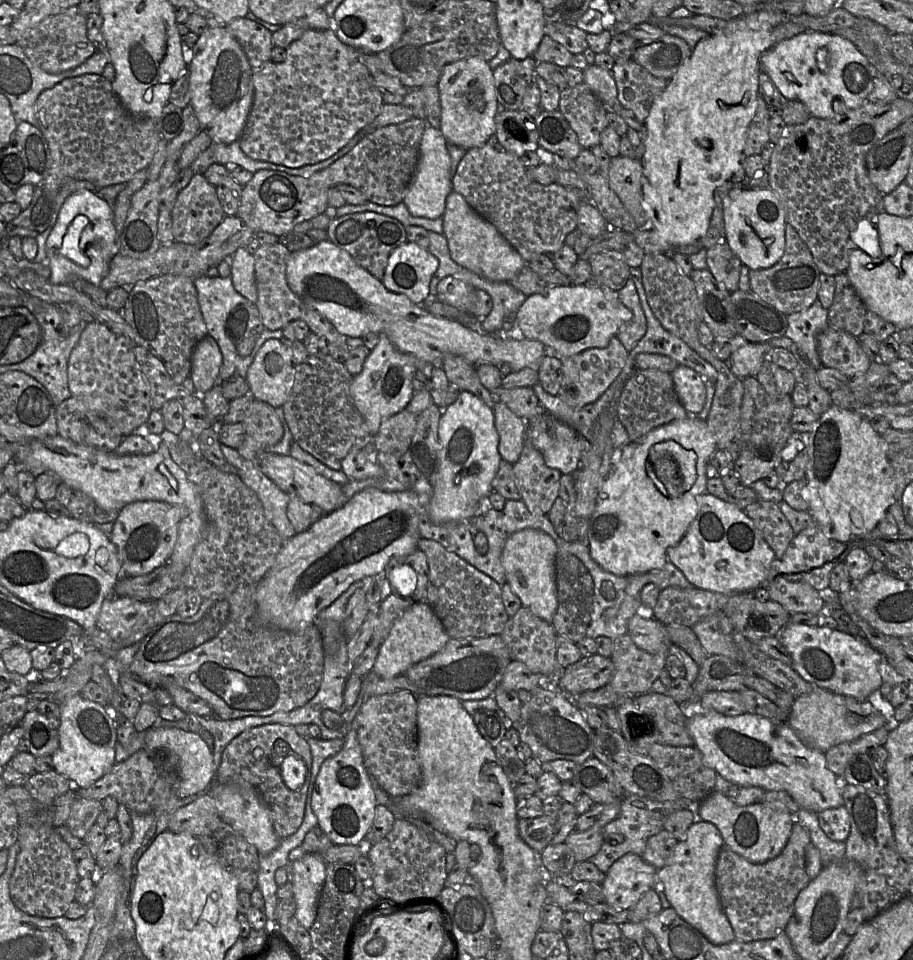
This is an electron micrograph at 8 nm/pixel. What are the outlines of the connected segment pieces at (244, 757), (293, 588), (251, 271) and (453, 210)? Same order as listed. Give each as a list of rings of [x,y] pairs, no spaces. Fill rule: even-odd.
[[[265,724],[242,732],[225,747],[216,770],[215,781],[247,784],[255,788],[270,809],[275,833],[280,839],[284,839],[294,834],[303,822],[311,767],[310,747],[306,740],[298,735],[294,726]],[[290,754],[299,756],[306,769],[304,784],[297,790],[290,790],[285,785],[279,769],[282,759]]]
[[[374,487],[365,488],[349,498],[342,507],[326,514],[320,520],[313,523],[304,532],[295,534],[290,539],[284,541],[273,566],[257,584],[255,602],[258,620],[266,625],[283,630],[300,631],[305,629],[307,626],[314,624],[318,614],[334,602],[350,585],[383,573],[389,566],[391,567],[394,561],[397,561],[396,559],[404,558],[418,549],[420,537],[417,520],[417,499],[412,491],[387,492]]]
[[[239,247],[231,256],[231,279],[235,290],[252,304],[257,301],[255,260],[245,247]]]
[[[454,190],[447,197],[442,219],[452,259],[471,272],[494,282],[509,282],[527,264],[496,227],[476,213]]]

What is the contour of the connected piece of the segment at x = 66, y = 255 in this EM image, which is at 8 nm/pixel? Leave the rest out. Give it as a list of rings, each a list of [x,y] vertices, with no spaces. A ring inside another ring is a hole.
[[[88,190],[71,194],[65,200],[46,241],[46,261],[51,270],[51,283],[70,284],[73,277],[80,277],[100,286],[116,255],[115,235],[113,204]]]

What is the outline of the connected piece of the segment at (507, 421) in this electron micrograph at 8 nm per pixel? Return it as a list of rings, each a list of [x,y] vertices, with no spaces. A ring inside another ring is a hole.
[[[498,400],[493,413],[499,434],[499,453],[502,459],[513,465],[519,459],[527,440],[527,422]]]

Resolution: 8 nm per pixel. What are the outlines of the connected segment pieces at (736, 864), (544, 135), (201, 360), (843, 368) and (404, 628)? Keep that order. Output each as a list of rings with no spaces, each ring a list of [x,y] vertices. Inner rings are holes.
[[[795,821],[783,851],[765,863],[752,863],[726,844],[721,847],[716,863],[715,885],[737,940],[751,942],[772,939],[785,930],[793,914],[795,900],[810,882],[805,857],[810,842],[808,831]]]
[[[541,111],[534,117],[538,145],[543,151],[561,159],[575,159],[583,149],[577,134],[559,111]]]
[[[206,336],[196,345],[190,372],[196,390],[194,395],[203,396],[219,382],[222,362],[222,352],[212,337]]]
[[[830,327],[818,334],[817,350],[824,366],[835,368],[849,378],[866,372],[872,362],[856,337]]]
[[[414,601],[391,626],[389,633],[380,644],[371,671],[382,679],[404,674],[415,663],[441,650],[449,639],[450,636],[431,606],[426,601]]]

